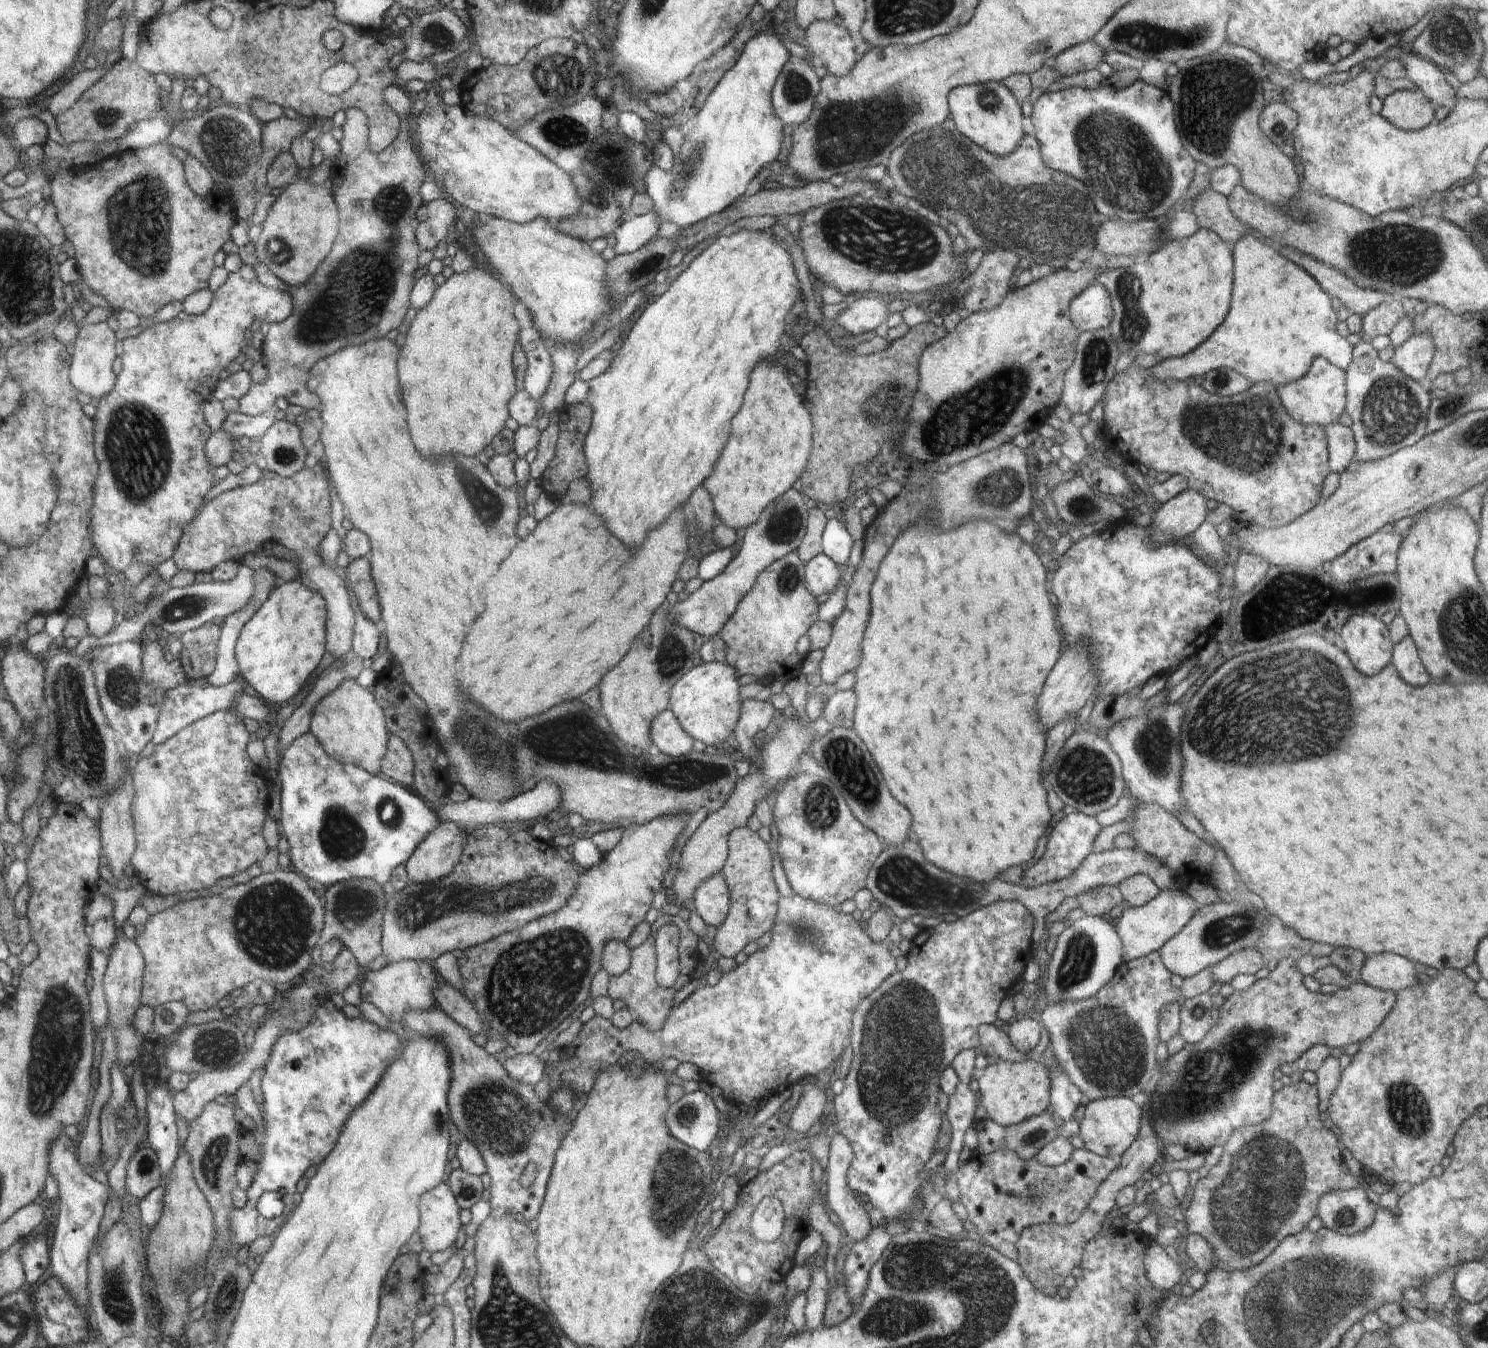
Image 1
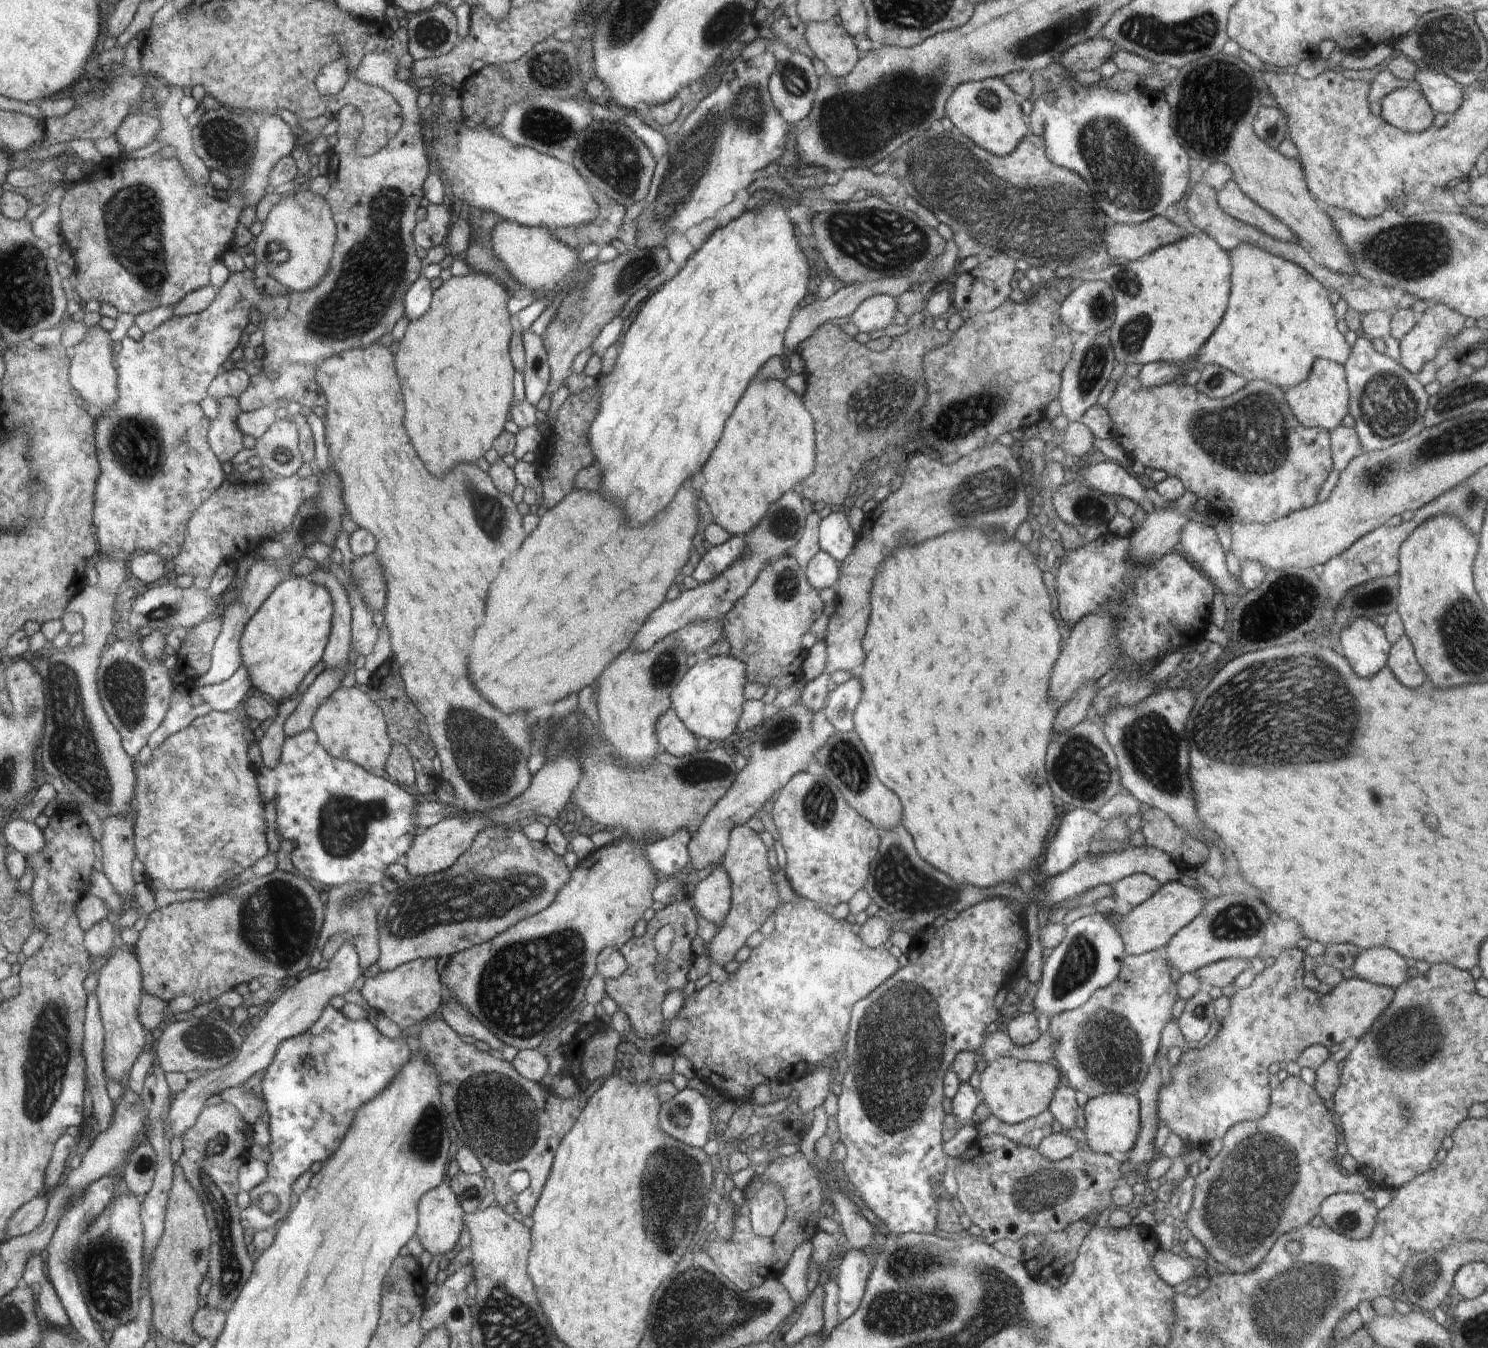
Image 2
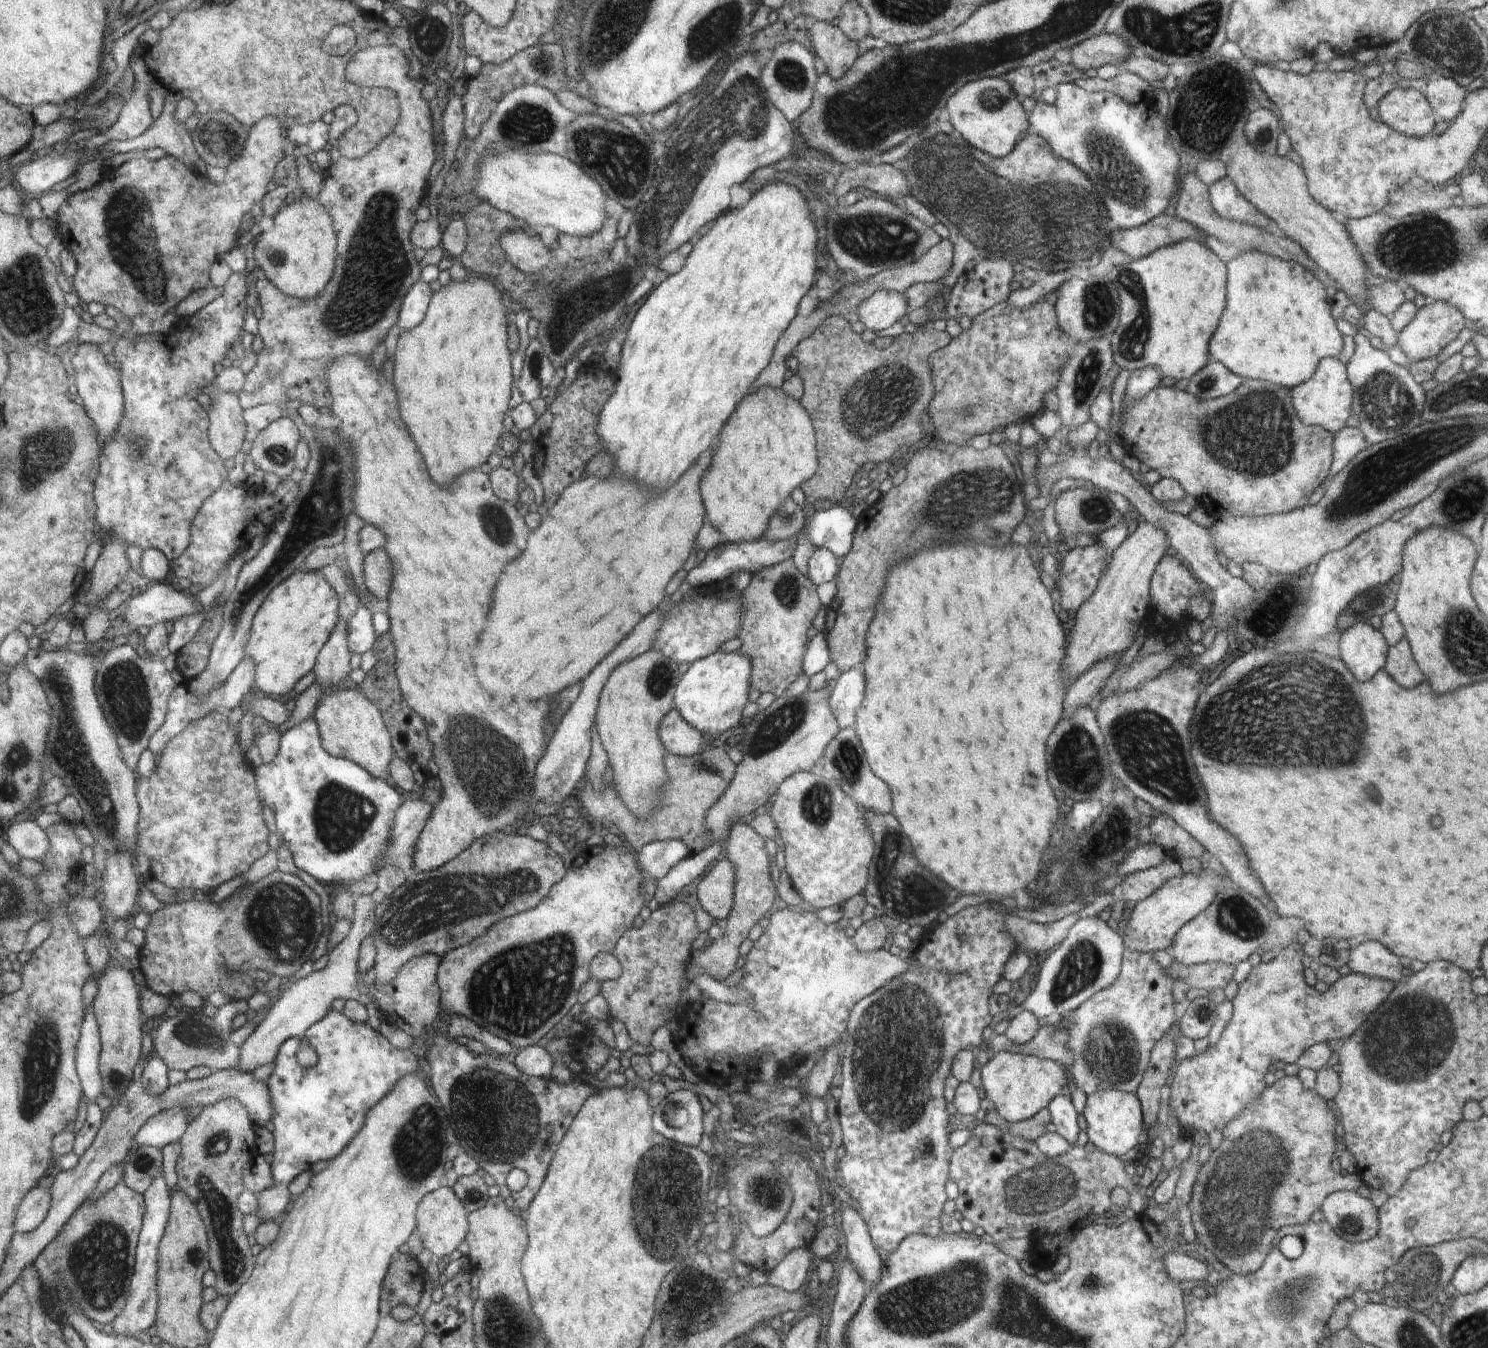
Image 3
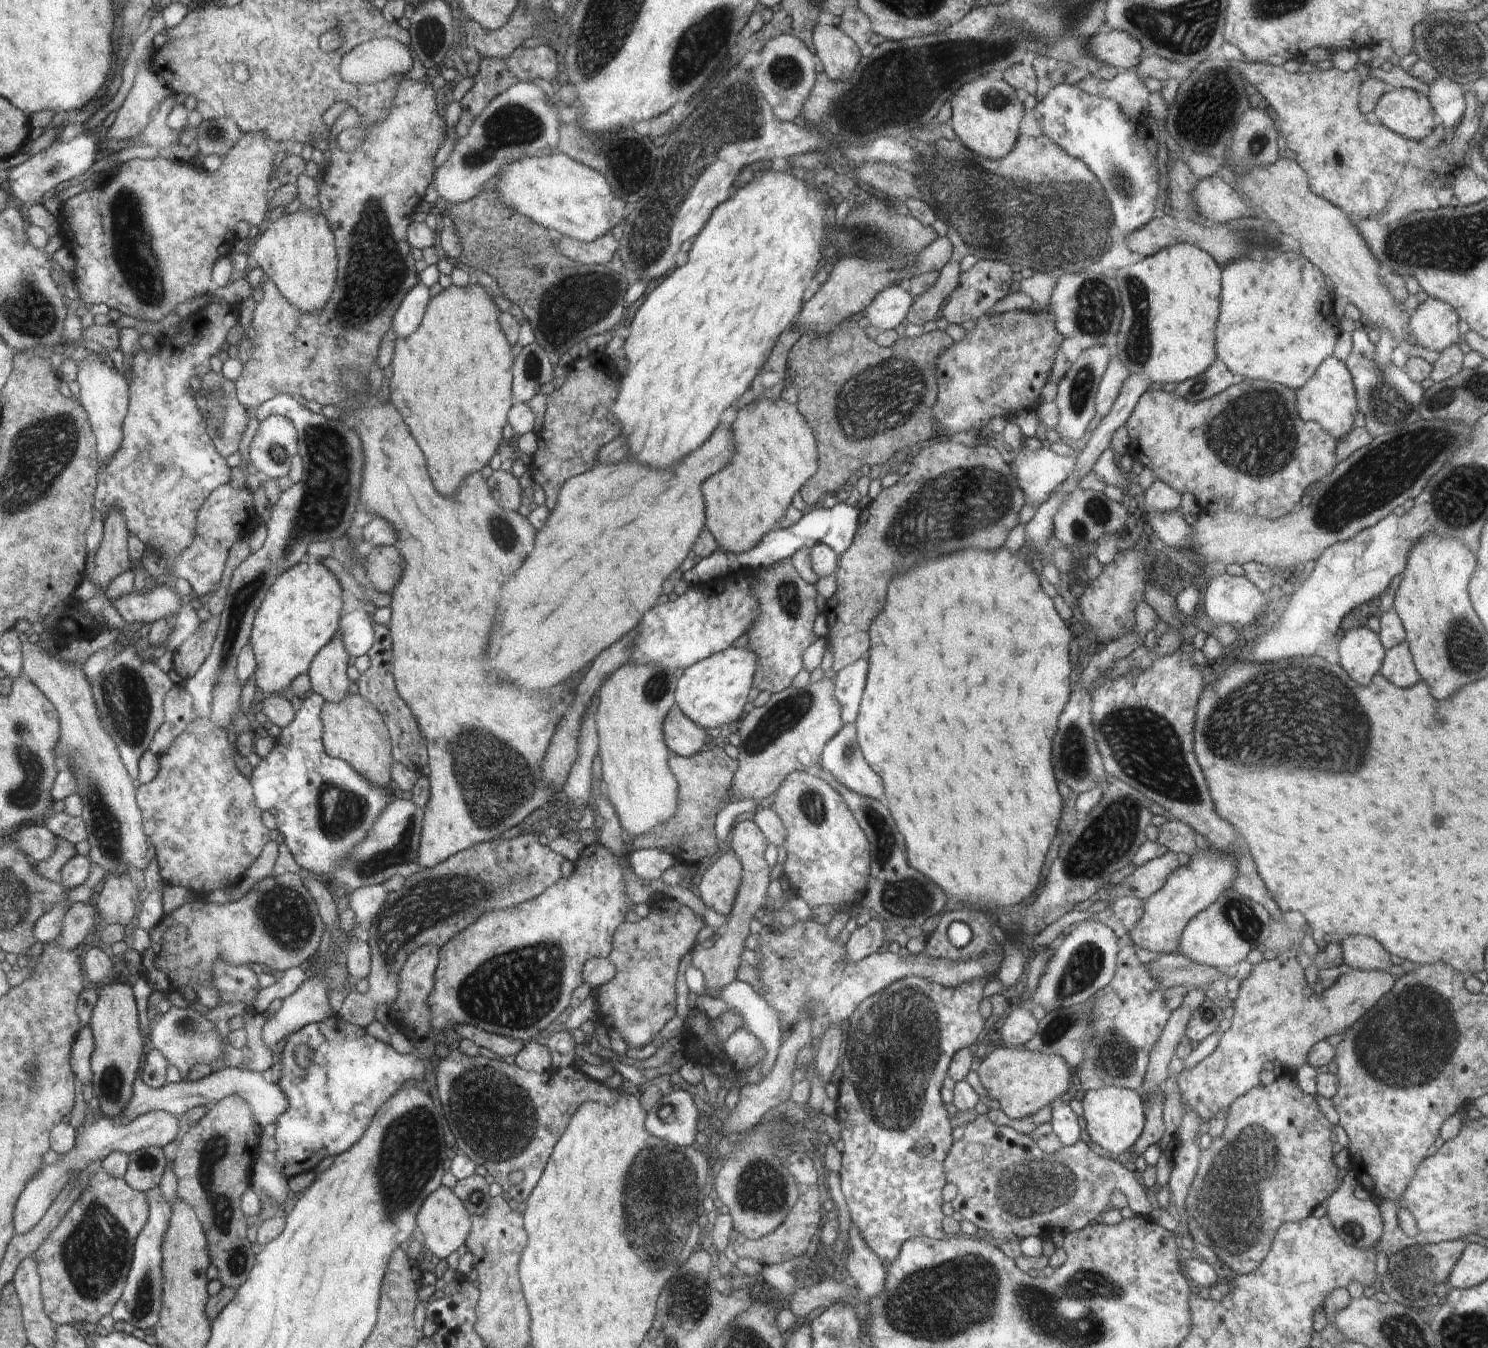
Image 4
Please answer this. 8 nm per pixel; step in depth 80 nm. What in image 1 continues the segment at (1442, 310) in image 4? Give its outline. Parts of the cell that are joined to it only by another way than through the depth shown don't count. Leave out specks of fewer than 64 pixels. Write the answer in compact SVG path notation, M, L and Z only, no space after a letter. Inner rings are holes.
M1410 335L1410 338L1393 352L1392 364L1412 380L1420 381L1427 377L1427 372L1434 354L1431 336Z

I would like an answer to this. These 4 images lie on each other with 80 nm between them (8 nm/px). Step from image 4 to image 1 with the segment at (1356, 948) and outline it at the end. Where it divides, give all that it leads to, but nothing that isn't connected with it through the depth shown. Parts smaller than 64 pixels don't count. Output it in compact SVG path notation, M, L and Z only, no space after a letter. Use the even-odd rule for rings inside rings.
M1380 952L1362 962L1360 978L1369 986L1398 993L1416 986L1416 972L1410 960L1392 952Z

